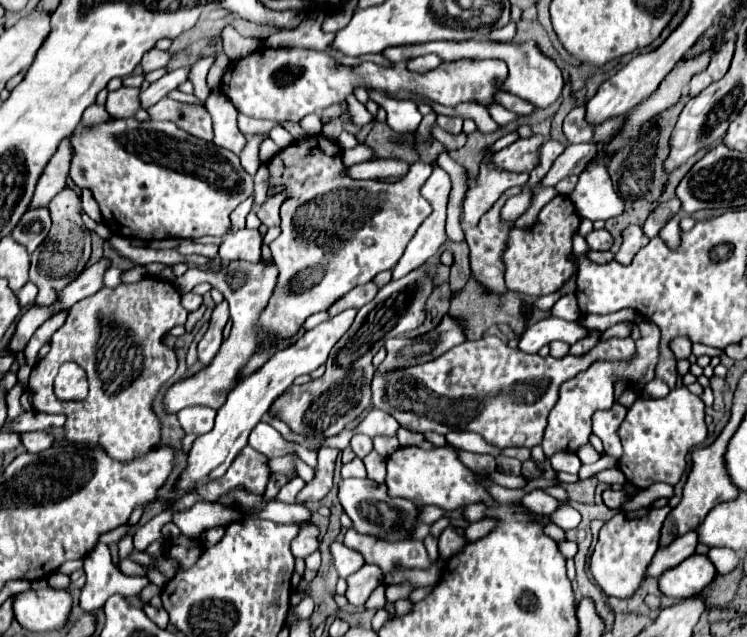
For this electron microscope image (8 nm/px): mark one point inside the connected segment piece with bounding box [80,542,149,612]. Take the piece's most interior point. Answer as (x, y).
(103, 579)

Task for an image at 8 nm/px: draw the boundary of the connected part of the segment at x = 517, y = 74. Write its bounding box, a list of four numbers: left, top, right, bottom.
[382,40,564,108]

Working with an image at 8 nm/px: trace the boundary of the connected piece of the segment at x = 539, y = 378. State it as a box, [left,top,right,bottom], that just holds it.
[372,336,636,446]

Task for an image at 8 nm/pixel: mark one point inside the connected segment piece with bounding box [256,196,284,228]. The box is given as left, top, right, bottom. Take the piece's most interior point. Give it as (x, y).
(267, 213)

